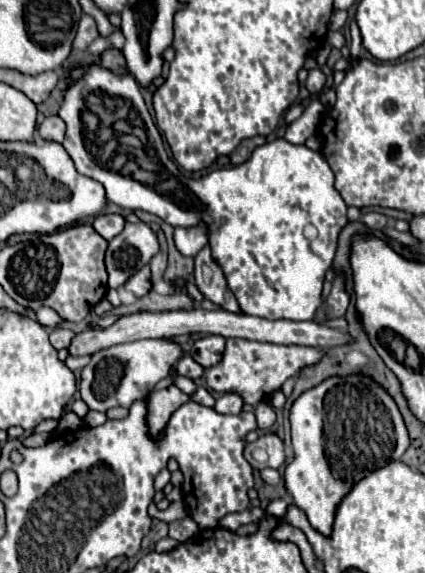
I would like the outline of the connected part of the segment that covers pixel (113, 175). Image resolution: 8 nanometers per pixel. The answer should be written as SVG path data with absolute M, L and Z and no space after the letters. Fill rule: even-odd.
M97 64L89 68L85 78L67 90L59 108L59 116L67 124L63 148L75 162L75 168L81 174L101 182L107 198L113 204L155 214L171 226L207 226L211 256L223 268L227 286L235 294L245 314L265 320L315 320L323 302L321 292L325 272L333 264L337 238L347 224L347 204L333 188L331 168L321 154L309 150L307 146L291 146L281 138L255 148L251 158L239 166L209 170L199 178L189 178L169 158L163 136L147 110L135 78L119 78ZM307 226L315 226L315 238L305 236Z

